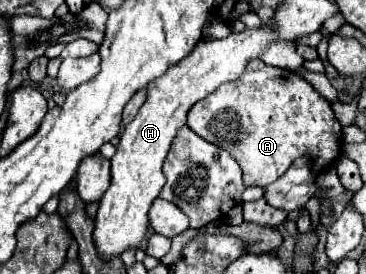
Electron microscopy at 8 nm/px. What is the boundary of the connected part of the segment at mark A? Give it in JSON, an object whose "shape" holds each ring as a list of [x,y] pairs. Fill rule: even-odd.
{"shape":[[[251,59],[251,63],[247,63],[247,71],[239,79],[235,79],[235,83],[223,83],[219,91],[213,91],[211,95],[207,95],[207,99],[195,103],[195,107],[191,107],[191,111],[187,113],[187,127],[205,141],[227,149],[239,161],[247,187],[267,187],[269,183],[279,179],[297,157],[311,159],[315,171],[319,173],[337,161],[343,141],[341,123],[335,119],[331,103],[325,97],[321,97],[305,79],[301,79],[293,71],[269,67],[259,59]]]}

